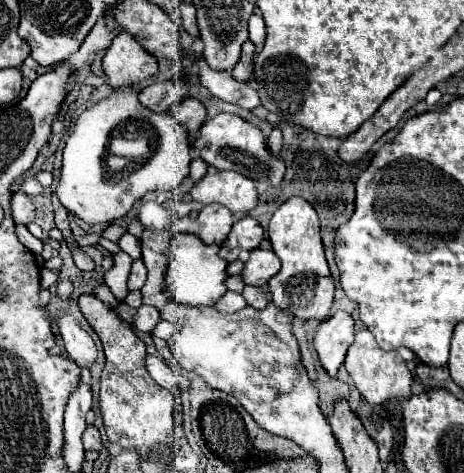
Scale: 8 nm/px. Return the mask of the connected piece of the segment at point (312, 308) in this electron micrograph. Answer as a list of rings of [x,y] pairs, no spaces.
[[[299,196],[289,198],[273,214],[267,234],[273,246],[273,252],[281,260],[279,274],[275,274],[267,282],[271,292],[271,302],[277,308],[287,310],[291,316],[301,320],[311,320],[311,318],[319,322],[327,320],[331,304],[333,304],[335,286],[329,274],[329,266],[325,262],[325,250],[323,250],[321,234],[319,234],[319,218],[313,206]]]

